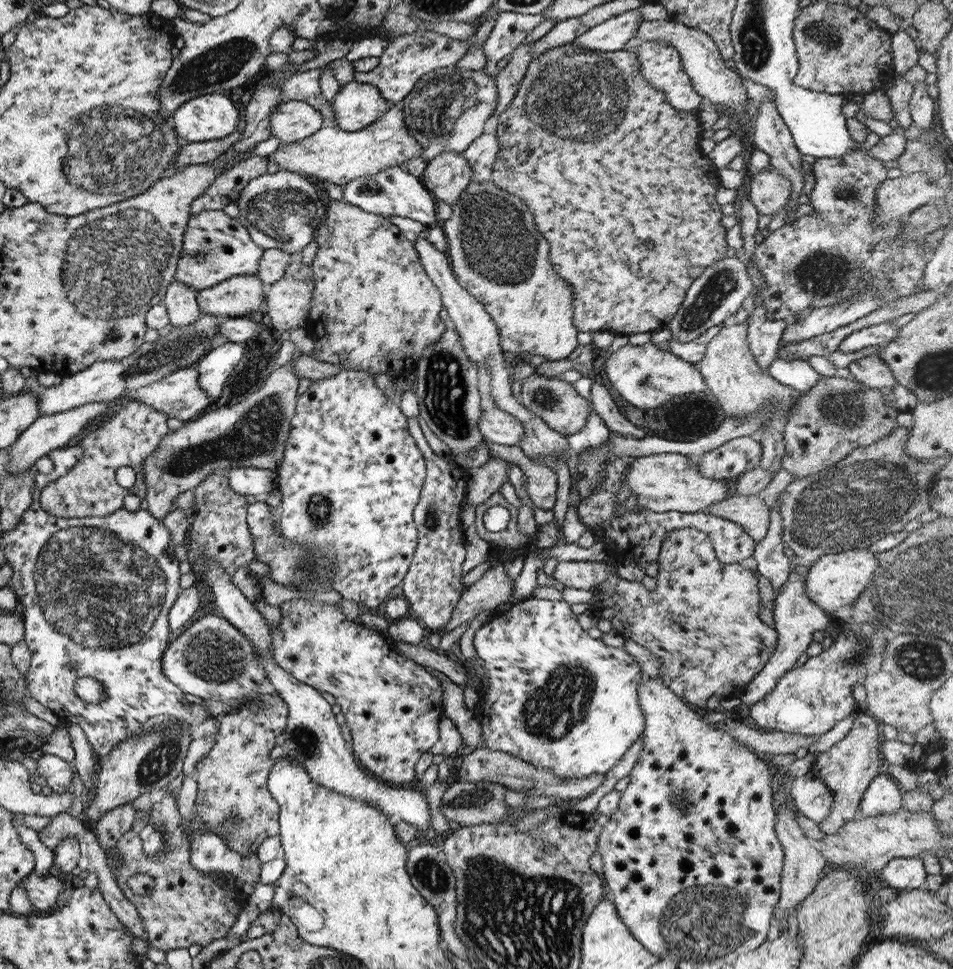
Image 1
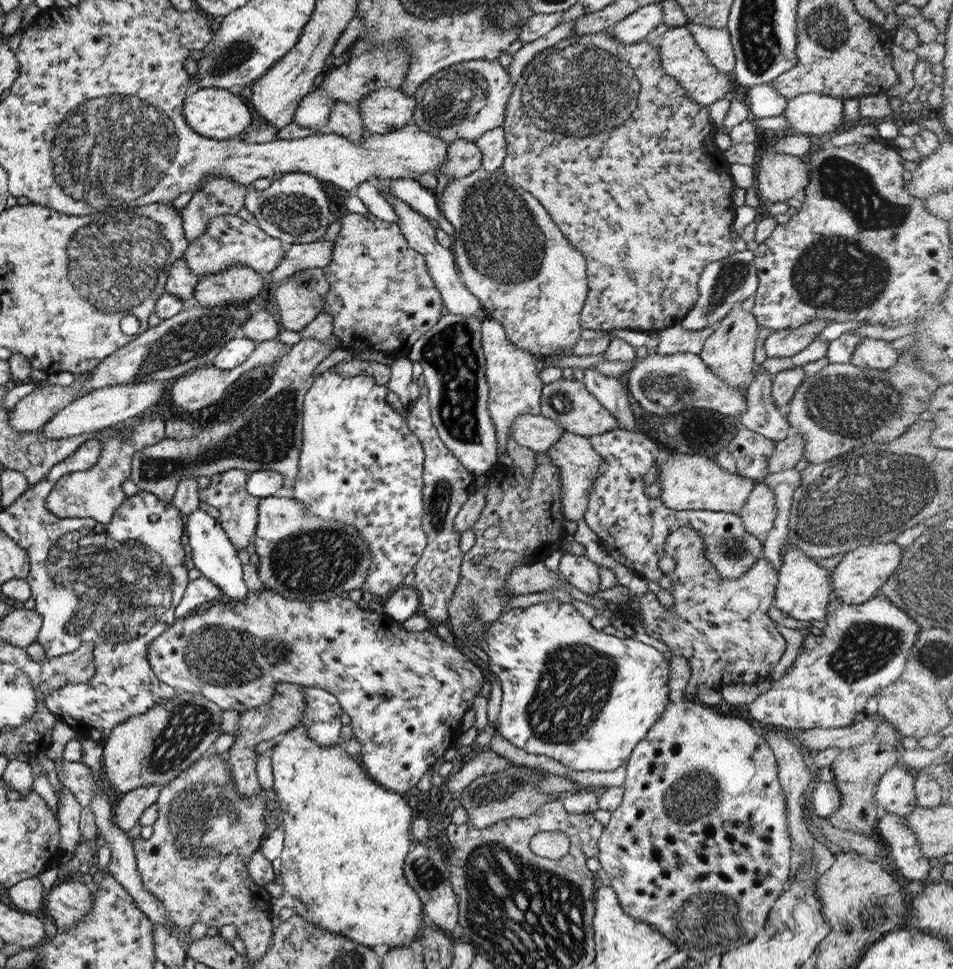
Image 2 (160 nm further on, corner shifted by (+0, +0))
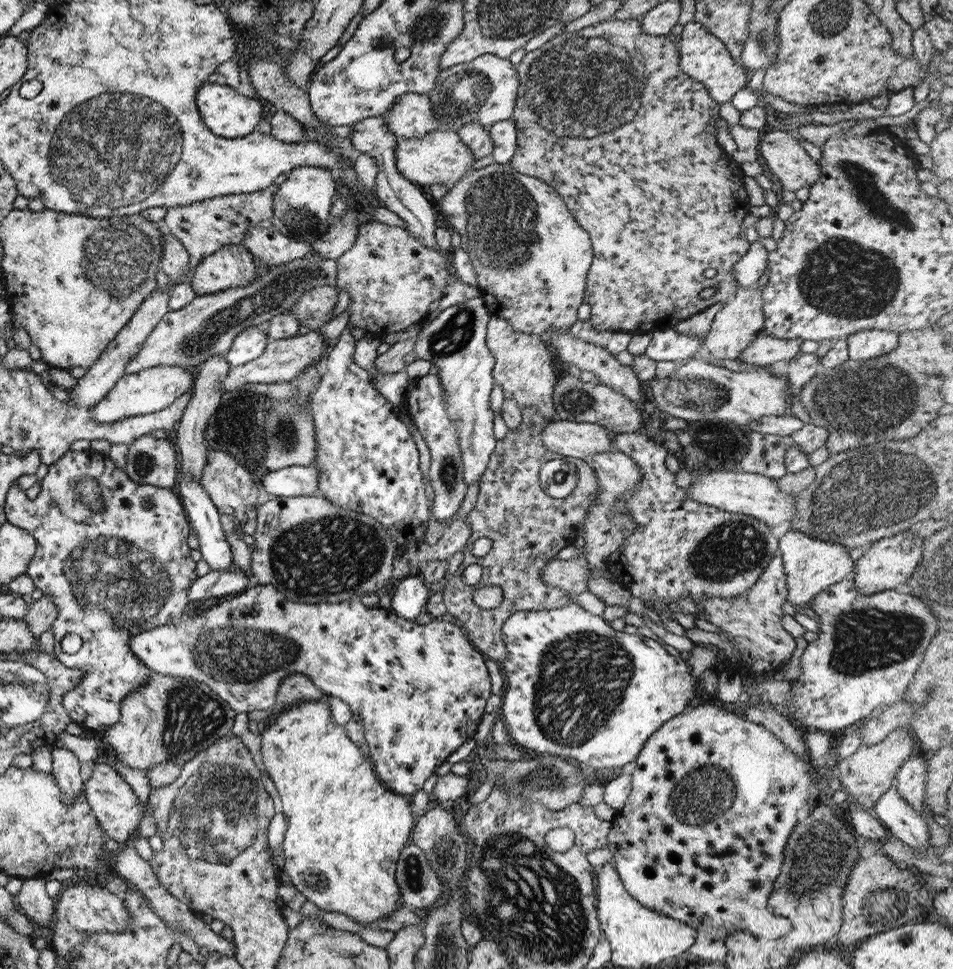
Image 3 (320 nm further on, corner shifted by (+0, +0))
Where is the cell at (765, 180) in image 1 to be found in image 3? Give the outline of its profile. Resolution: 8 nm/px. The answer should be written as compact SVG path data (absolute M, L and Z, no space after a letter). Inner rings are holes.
M775 128L765 132L758 144L758 154L759 160L765 163L765 168L769 170L773 178L777 178L777 182L783 190L795 192L818 180L819 168L816 161L805 153L803 146L795 139L795 135L793 137L790 135L790 131L781 131Z

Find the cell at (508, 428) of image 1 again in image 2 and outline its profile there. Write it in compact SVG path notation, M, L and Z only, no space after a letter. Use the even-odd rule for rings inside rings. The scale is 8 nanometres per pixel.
M541 415L516 416L508 426L515 442L535 453L546 452L560 439L562 428Z

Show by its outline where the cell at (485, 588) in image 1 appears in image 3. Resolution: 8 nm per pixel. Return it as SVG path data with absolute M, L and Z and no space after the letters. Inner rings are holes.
M577 537L572 546L577 548L577 556L571 560L553 559L539 573L539 580L545 586L563 590L567 594L580 594L587 591L585 581L589 577L589 571L592 566L585 562L585 558L581 556L584 540L582 537Z

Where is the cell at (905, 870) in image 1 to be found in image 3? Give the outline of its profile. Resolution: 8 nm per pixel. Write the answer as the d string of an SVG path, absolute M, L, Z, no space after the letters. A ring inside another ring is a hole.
M891 786L883 791L876 805L873 806L873 813L883 828L885 828L888 836L893 835L897 840L903 842L903 844L907 844L907 846L920 851L923 851L927 846L928 830L925 821L917 815L911 805L907 804L899 796L895 787Z

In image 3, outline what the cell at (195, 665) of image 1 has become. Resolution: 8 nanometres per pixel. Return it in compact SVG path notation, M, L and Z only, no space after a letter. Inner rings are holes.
M257 585L255 588L245 589L236 597L217 603L206 609L201 615L185 617L183 621L172 624L153 627L145 632L138 632L129 638L129 651L139 659L147 669L153 673L162 675L193 679L207 685L217 696L221 697L236 713L251 712L251 710L267 710L272 708L276 701L276 692L281 679L291 673L299 673L307 677L317 688L320 688L325 695L337 697L348 704L352 714L361 716L361 724L365 734L365 742L368 746L369 760L373 766L378 779L386 785L387 790L411 797L418 791L422 791L423 783L435 768L454 750L457 750L463 742L472 738L479 719L484 714L487 699L491 695L491 682L487 675L487 668L483 663L483 656L466 640L464 632L459 626L451 622L433 619L427 624L418 625L414 621L405 620L395 614L390 608L367 607L358 599L349 599L338 603L315 603L303 604L291 602L283 594L277 592L270 585Z

